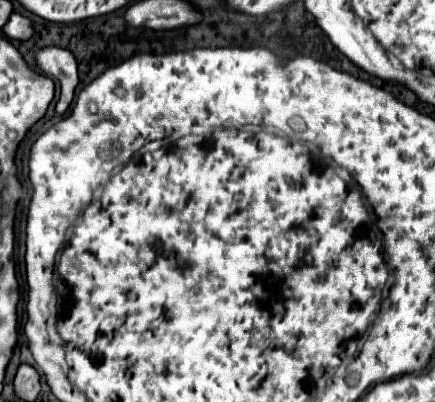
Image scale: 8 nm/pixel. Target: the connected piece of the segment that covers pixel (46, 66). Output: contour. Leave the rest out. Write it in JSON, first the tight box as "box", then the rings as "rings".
{"box":[37,46,79,114],"rings":[[[49,46],[37,52],[37,64],[39,68],[57,78],[61,84],[61,96],[57,102],[57,114],[65,114],[75,98],[75,88],[79,84],[79,74],[77,74],[77,60],[75,56],[65,50],[65,48],[57,48],[57,46]]]}

